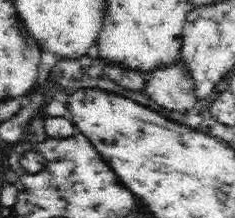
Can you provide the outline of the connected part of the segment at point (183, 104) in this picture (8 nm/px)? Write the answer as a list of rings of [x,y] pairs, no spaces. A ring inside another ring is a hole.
[[[181,58],[171,63],[171,65],[167,65],[167,67],[157,68],[149,73],[144,92],[149,94],[155,103],[177,112],[191,109],[198,100],[191,72],[189,72],[189,68],[185,66],[185,62]]]

